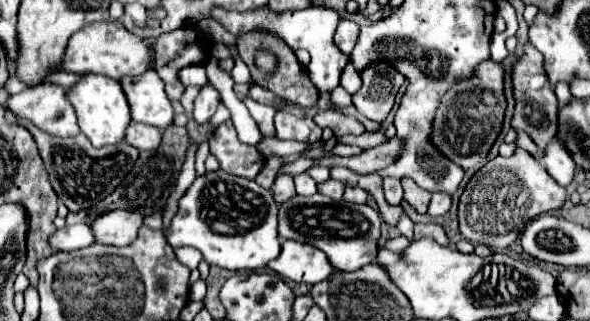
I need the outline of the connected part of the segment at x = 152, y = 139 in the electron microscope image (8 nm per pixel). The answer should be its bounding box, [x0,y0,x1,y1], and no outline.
[126,122,160,150]

